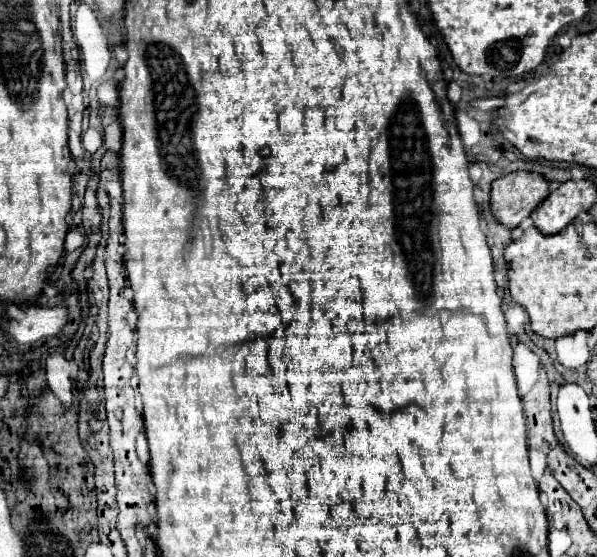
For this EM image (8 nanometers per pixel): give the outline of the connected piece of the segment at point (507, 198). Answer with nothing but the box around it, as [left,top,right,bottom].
[492,171,550,229]

